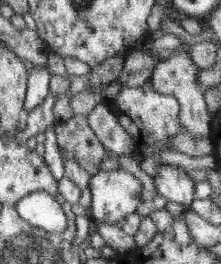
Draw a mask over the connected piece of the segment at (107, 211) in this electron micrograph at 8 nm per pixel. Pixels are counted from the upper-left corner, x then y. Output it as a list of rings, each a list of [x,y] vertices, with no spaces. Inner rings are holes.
[[[123,169],[98,171],[89,180],[89,187],[91,189],[92,200],[88,215],[96,223],[118,225],[118,221],[128,217],[129,214],[136,213],[136,208],[142,203],[142,184],[140,180]]]

